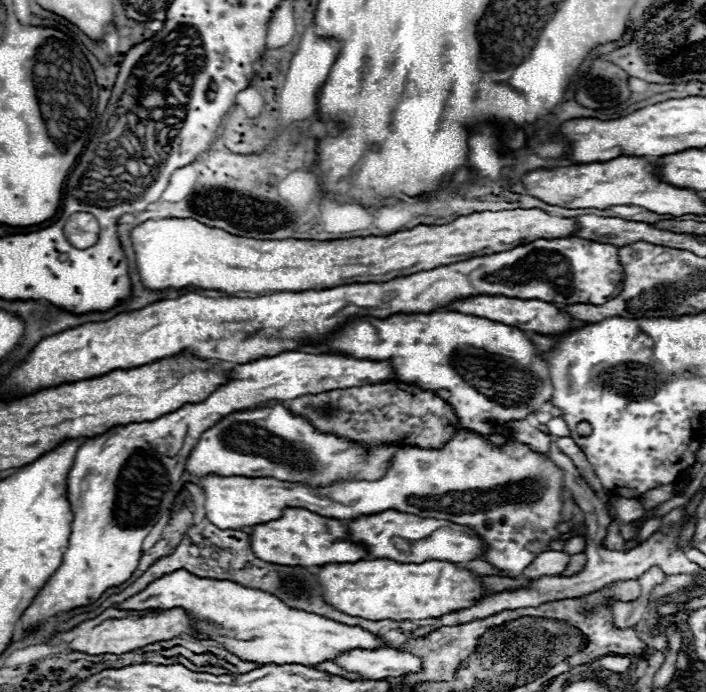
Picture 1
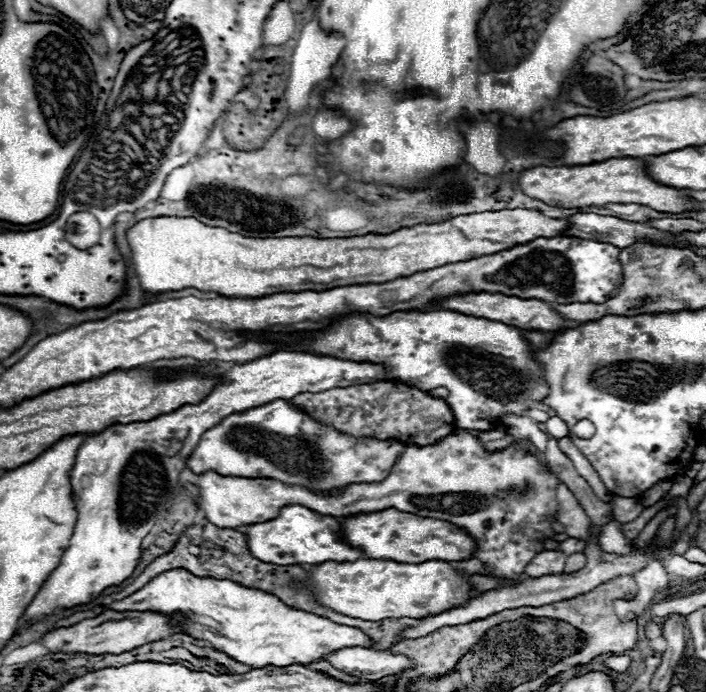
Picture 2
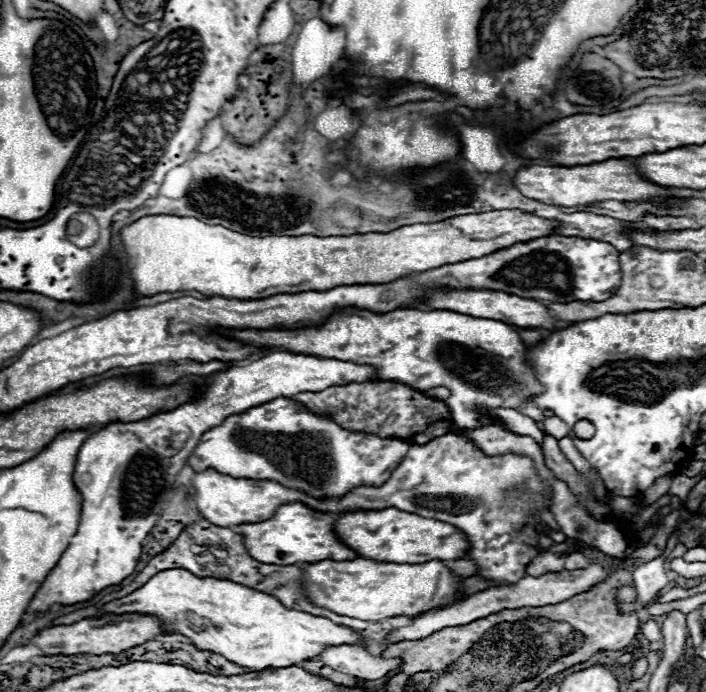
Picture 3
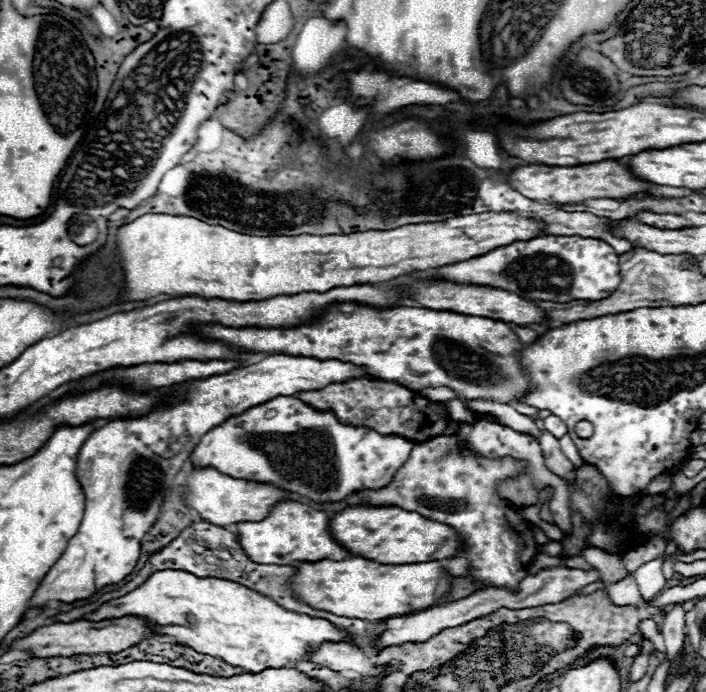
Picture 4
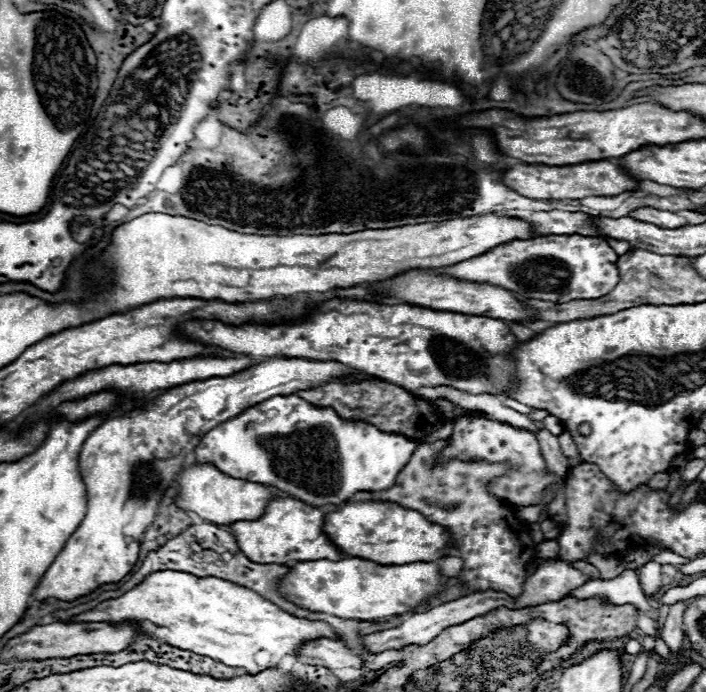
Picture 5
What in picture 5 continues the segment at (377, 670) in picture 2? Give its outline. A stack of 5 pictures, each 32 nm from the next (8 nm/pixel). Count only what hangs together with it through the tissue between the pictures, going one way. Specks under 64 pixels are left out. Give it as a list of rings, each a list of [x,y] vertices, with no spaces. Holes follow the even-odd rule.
[[[318,638],[318,640],[308,640],[300,646],[298,658],[304,664],[318,664],[318,666],[328,666],[330,670],[336,668],[362,668],[362,658],[354,656],[348,648],[344,648],[342,642],[330,640],[330,638]]]

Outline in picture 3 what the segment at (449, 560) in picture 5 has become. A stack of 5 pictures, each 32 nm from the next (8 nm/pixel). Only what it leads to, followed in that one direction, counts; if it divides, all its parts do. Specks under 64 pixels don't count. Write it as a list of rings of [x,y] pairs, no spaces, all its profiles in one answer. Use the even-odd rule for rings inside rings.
[[[464,558],[454,560],[454,562],[446,562],[446,566],[448,566],[454,574],[458,574],[458,576],[470,576],[470,574],[476,570],[474,562],[472,562],[472,560],[464,560]]]

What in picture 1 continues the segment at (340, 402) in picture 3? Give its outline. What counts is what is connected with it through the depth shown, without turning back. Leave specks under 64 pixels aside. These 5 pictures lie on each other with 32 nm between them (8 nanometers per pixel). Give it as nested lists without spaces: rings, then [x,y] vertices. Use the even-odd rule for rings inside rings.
[[[382,382],[370,386],[336,388],[322,394],[304,394],[284,402],[294,414],[308,418],[318,430],[334,432],[366,444],[402,444],[418,448],[440,448],[456,430],[458,418],[452,406],[428,390],[404,382]]]

